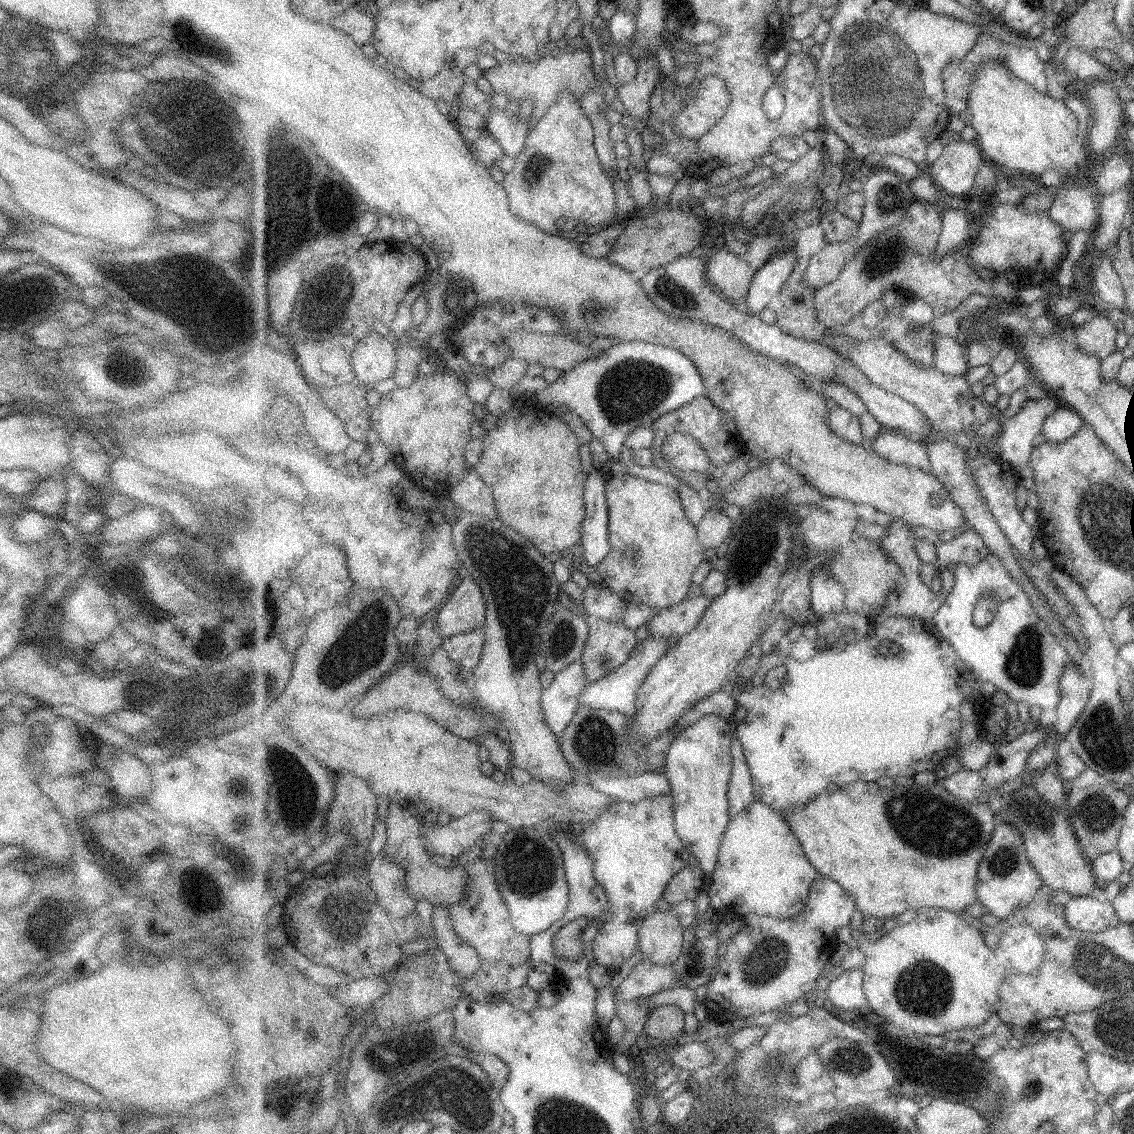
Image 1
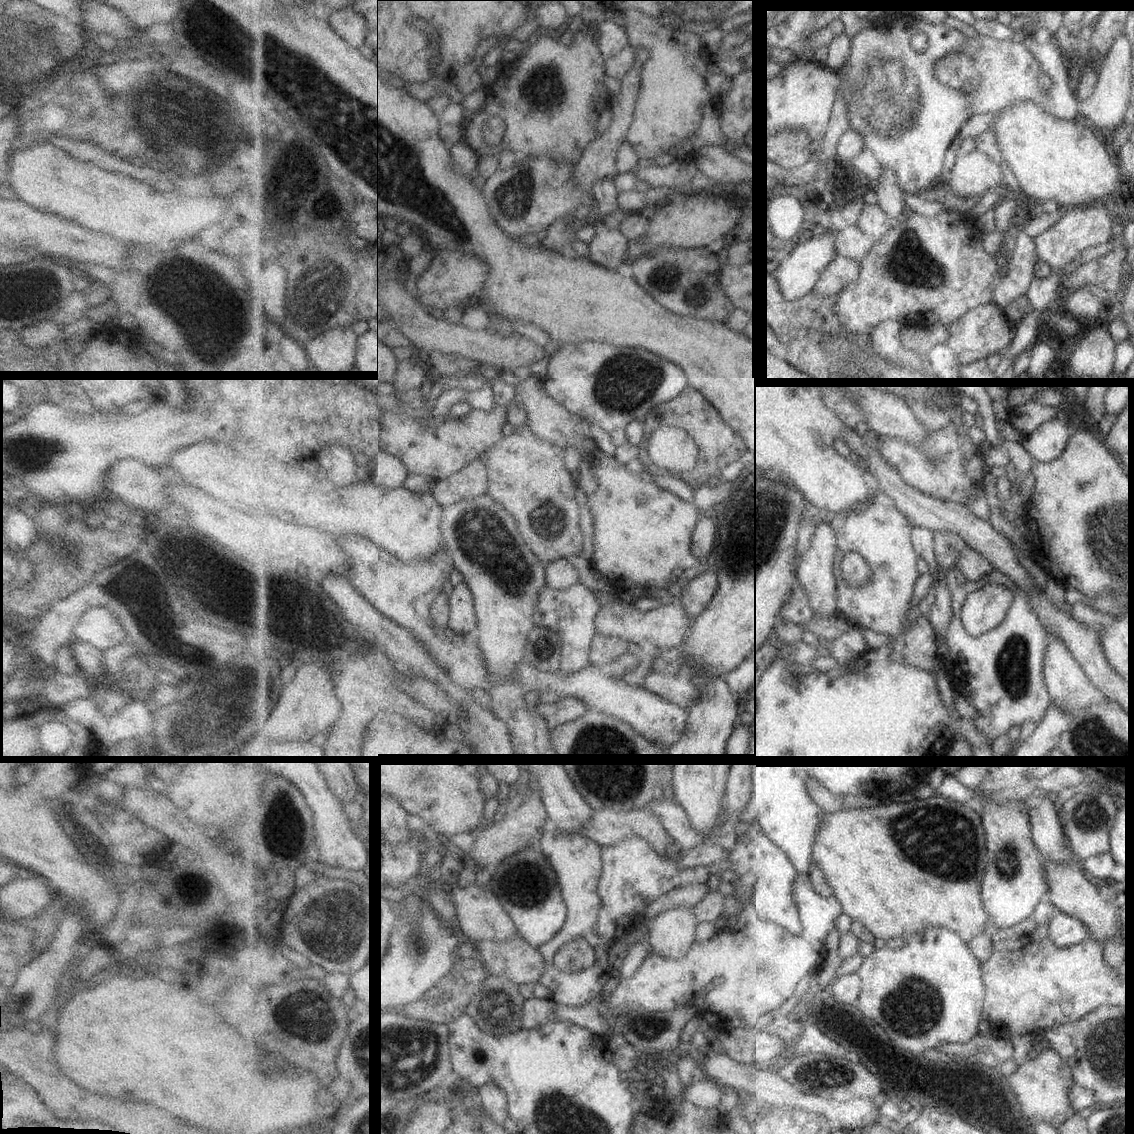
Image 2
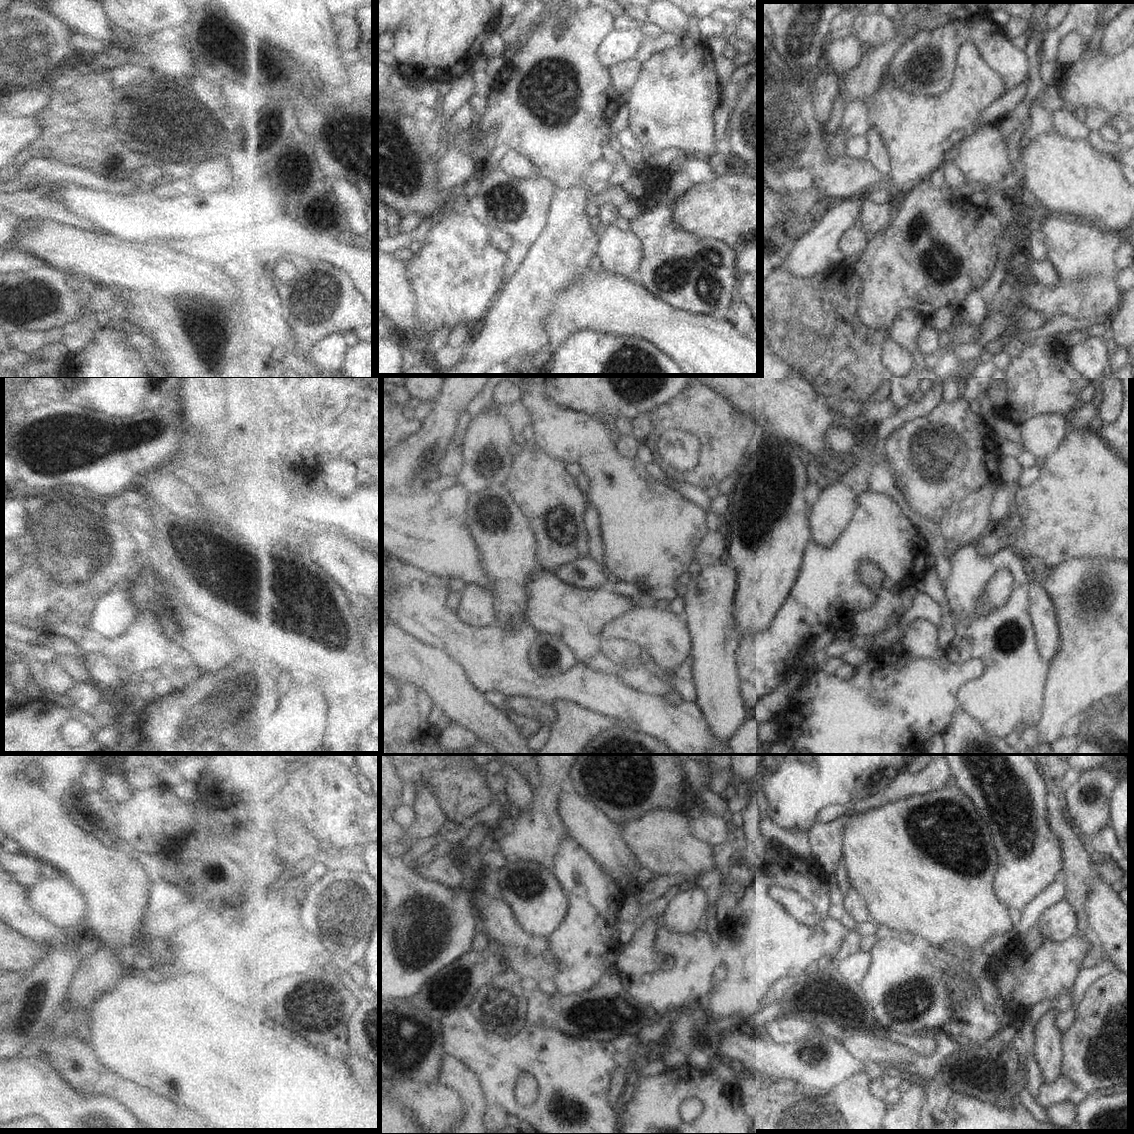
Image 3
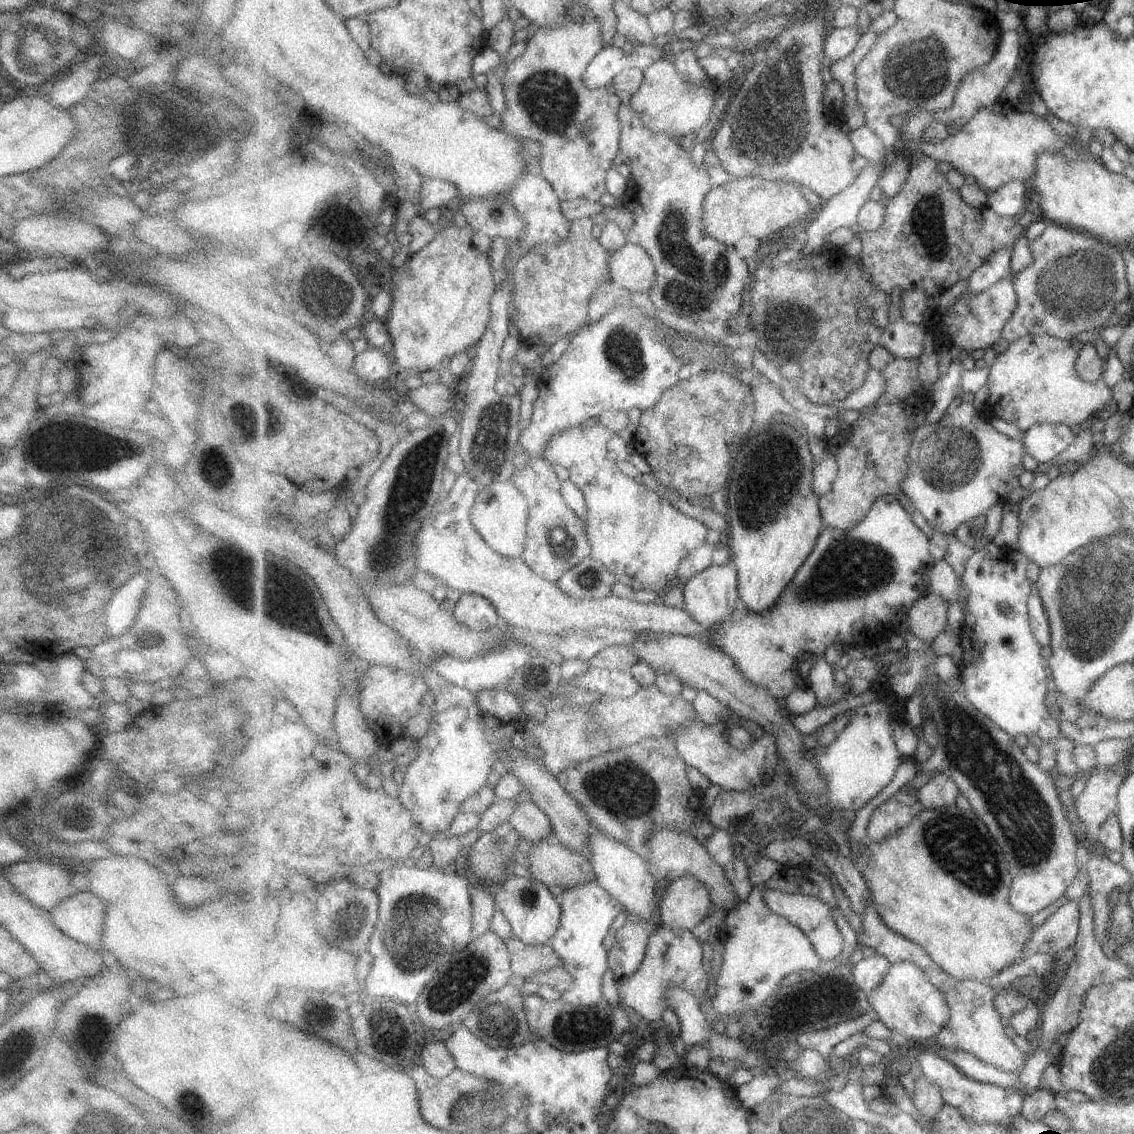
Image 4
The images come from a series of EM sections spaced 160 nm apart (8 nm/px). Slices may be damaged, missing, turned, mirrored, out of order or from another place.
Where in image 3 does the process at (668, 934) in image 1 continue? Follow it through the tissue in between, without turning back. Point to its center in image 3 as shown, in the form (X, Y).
(688, 911)

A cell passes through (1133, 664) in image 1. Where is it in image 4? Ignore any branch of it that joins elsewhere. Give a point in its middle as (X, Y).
(1103, 602)

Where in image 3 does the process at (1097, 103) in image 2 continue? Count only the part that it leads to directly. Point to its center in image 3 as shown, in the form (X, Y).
(1121, 34)

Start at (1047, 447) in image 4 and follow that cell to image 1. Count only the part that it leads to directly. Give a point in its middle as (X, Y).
(1062, 426)

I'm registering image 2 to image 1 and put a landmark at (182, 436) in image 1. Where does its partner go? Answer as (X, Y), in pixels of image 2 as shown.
(184, 438)

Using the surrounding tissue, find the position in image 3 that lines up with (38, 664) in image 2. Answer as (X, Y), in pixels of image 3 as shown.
(40, 656)

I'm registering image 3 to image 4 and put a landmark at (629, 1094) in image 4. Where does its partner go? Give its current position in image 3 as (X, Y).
(633, 1092)

